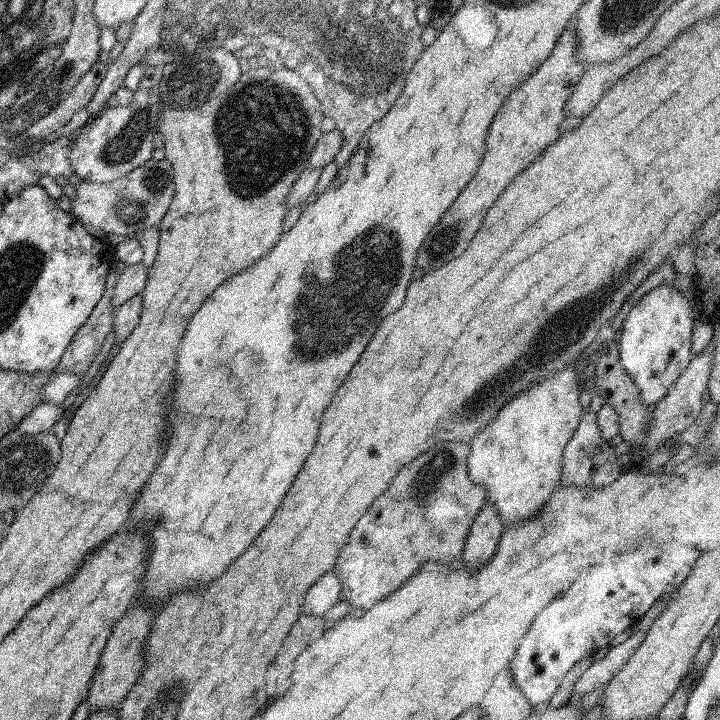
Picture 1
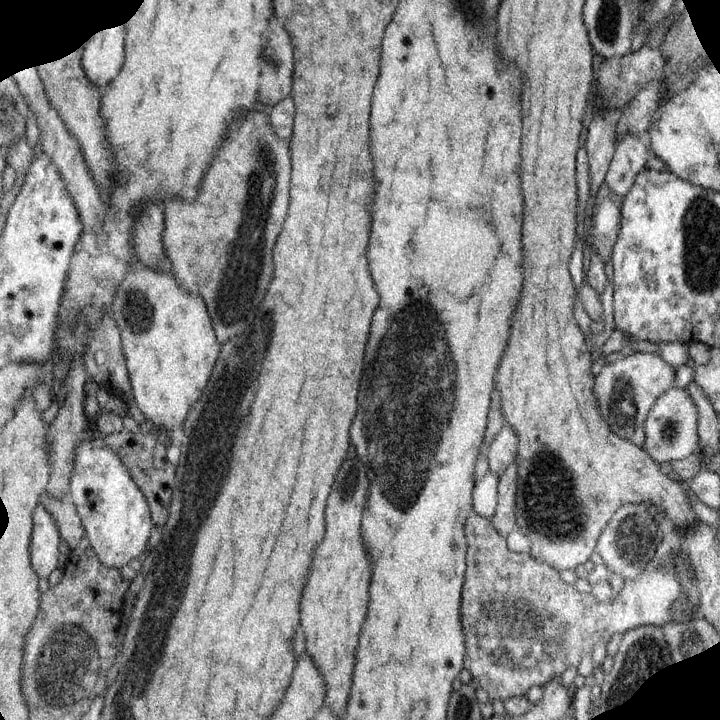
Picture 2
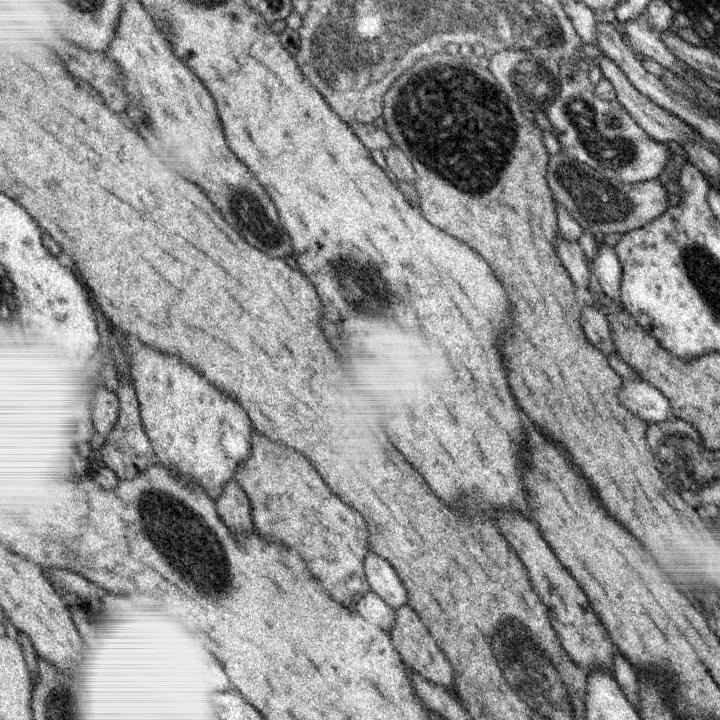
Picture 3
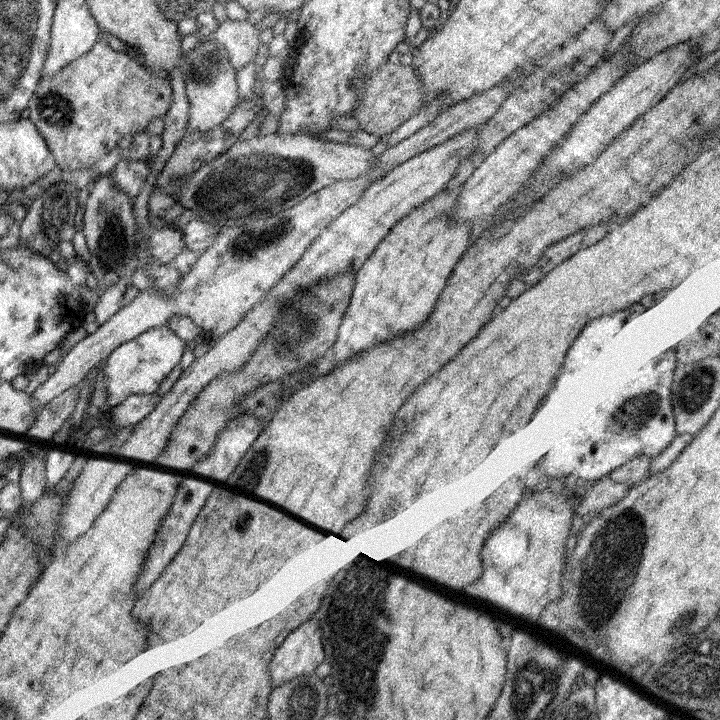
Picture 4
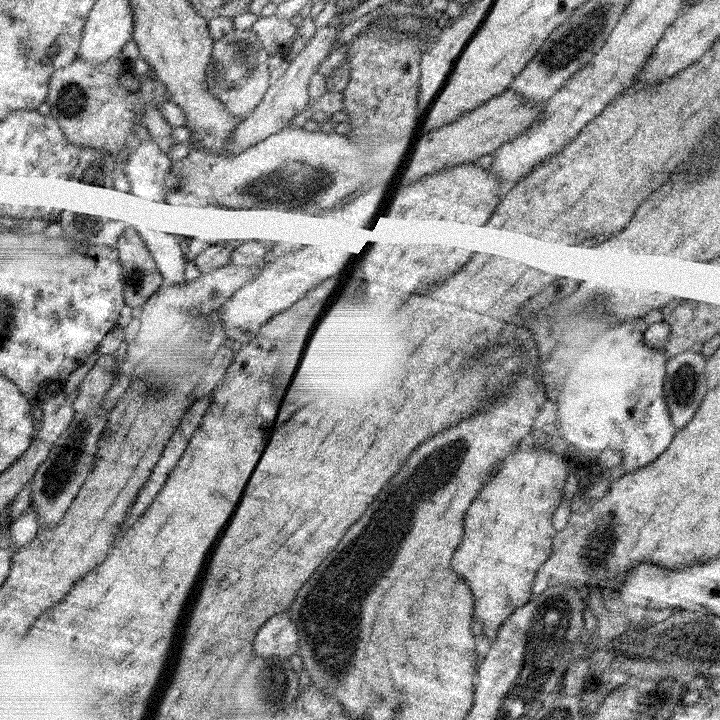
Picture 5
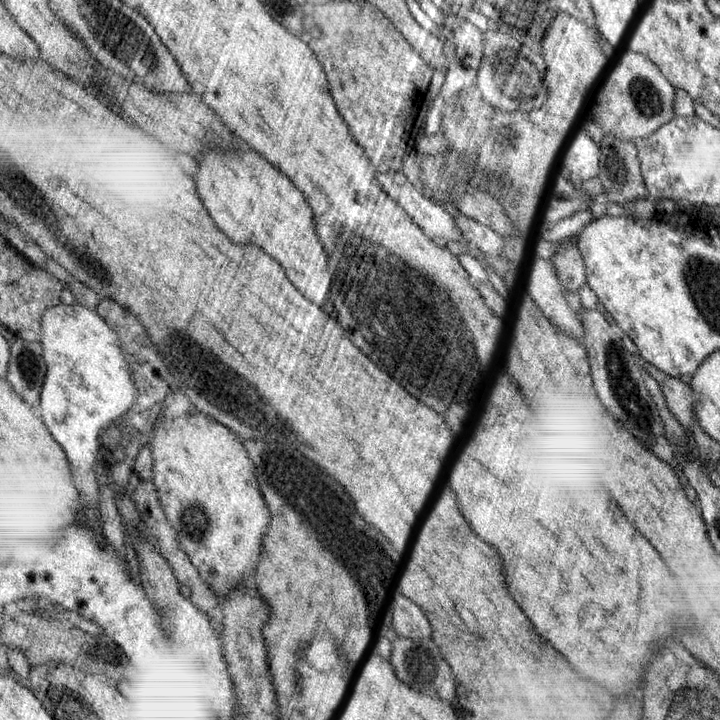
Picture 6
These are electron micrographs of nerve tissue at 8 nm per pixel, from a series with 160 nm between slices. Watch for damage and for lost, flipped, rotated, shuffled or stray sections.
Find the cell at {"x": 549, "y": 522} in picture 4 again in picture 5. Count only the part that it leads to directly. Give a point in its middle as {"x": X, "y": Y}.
{"x": 509, "y": 531}

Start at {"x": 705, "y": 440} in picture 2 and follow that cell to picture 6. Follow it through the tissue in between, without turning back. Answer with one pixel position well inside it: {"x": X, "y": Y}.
{"x": 619, "y": 170}

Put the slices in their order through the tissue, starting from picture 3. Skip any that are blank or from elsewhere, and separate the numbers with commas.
3, 1, 2, 6, 5, 4

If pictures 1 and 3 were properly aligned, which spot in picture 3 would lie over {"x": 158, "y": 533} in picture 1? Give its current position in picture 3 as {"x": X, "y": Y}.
{"x": 561, "y": 533}

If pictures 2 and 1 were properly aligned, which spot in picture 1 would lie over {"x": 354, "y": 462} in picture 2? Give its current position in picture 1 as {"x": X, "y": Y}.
{"x": 415, "y": 274}

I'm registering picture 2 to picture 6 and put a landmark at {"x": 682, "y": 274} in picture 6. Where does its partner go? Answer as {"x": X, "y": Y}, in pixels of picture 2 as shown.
{"x": 690, "y": 267}

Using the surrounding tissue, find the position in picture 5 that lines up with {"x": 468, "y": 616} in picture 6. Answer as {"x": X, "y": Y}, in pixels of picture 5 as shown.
{"x": 220, "y": 620}

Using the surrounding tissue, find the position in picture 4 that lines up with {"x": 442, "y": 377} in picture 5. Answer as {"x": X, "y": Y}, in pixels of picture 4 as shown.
{"x": 443, "y": 363}

